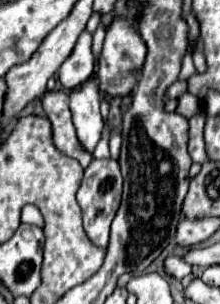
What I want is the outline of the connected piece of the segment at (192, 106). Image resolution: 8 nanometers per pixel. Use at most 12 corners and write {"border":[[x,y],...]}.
{"border":[[191,93],[179,97],[175,111],[191,119],[201,109],[201,99]]}

